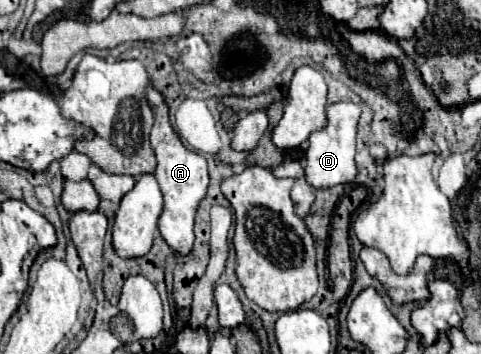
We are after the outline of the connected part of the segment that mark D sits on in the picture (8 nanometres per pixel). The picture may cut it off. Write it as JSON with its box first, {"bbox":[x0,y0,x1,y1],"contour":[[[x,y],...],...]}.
{"bbox":[306,102,360,188],"contour":[[[336,102],[326,106],[326,126],[312,132],[306,150],[306,182],[312,188],[332,188],[352,182],[356,176],[354,152],[356,152],[356,126],[360,118],[360,106],[354,102]]]}

